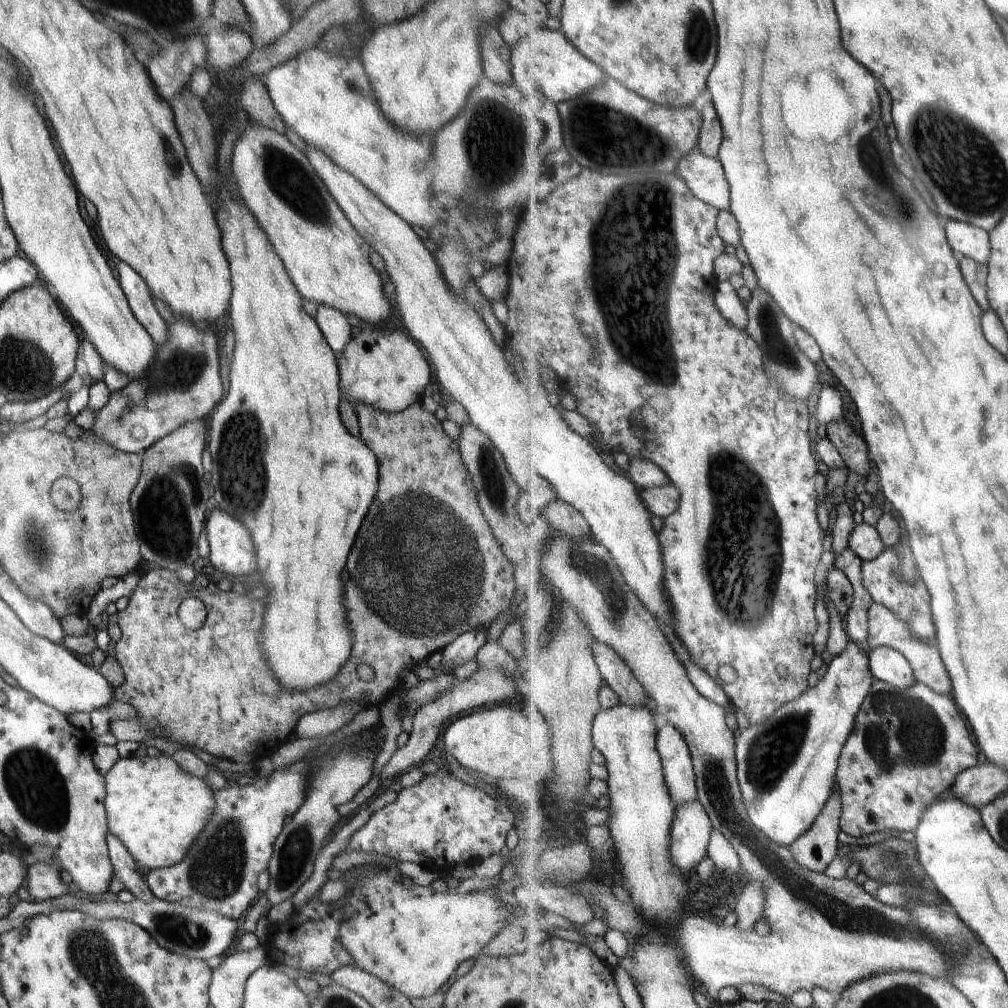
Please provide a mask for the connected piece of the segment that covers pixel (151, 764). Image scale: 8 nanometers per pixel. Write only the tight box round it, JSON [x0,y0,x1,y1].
[103,753,216,873]

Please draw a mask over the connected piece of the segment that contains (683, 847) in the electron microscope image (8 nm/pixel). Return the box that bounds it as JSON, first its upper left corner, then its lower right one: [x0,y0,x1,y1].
[673,801,715,874]

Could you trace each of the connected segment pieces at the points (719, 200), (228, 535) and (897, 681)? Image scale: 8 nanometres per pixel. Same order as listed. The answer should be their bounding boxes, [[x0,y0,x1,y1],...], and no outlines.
[[676,149,731,210],[205,510,256,578],[871,647,918,689]]

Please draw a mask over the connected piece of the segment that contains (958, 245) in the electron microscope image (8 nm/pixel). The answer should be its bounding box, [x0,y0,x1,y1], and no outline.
[946,219,993,264]

